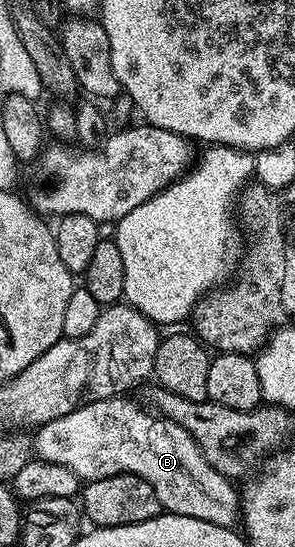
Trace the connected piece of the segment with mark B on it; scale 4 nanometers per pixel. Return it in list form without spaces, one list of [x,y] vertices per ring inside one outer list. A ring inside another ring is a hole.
[[[130,397],[106,398],[85,404],[57,420],[49,420],[44,426],[38,427],[33,434],[33,454],[40,462],[61,464],[69,468],[84,483],[93,480],[105,480],[118,474],[141,476],[157,492],[160,507],[168,514],[193,516],[197,520],[205,520],[209,524],[234,527],[241,518],[241,494],[234,490],[232,479],[225,477],[197,448],[193,436],[181,428],[173,420],[164,418],[158,412],[152,412],[146,405],[138,406],[130,402]]]

